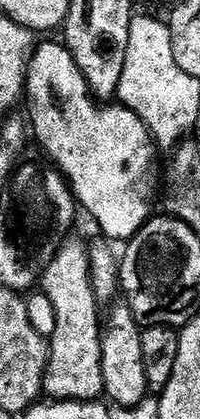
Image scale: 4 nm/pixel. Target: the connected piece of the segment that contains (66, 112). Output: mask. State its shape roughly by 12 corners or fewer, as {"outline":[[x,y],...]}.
{"outline":[[36,44],[25,101],[100,231],[153,216],[157,146],[111,121],[66,44]]}

